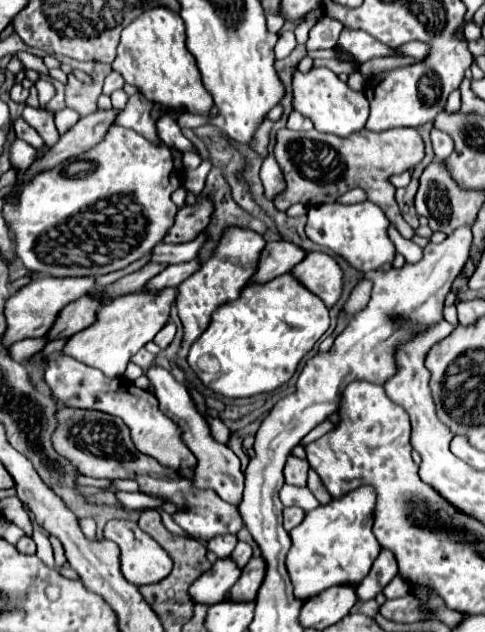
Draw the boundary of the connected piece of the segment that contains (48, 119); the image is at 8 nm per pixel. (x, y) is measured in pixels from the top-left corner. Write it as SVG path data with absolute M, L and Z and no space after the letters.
M26 106L22 118L38 130L38 134L42 136L42 140L44 140L44 144L48 148L58 142L60 134L58 134L58 130L54 126L54 116L50 112L46 112L42 108L30 108L30 106Z

